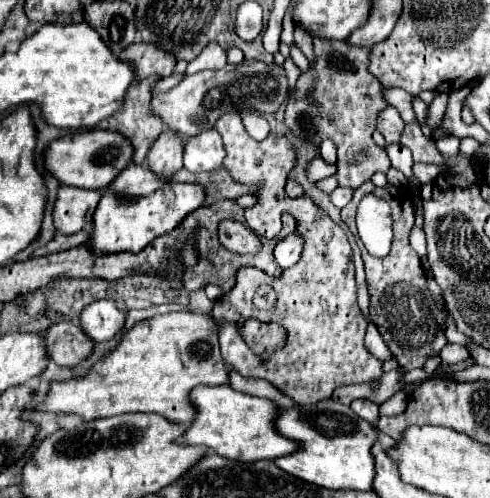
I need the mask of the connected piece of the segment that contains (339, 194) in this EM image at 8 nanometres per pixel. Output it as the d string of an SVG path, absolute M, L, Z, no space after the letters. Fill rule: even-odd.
M337 187L331 194L330 200L333 203L341 203L347 205L352 199L354 190L347 187Z

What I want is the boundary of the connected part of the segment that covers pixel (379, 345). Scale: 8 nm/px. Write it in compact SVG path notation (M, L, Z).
M369 323L369 329L367 329L364 344L365 347L369 347L369 351L371 351L371 353L375 353L375 355L377 355L377 359L381 359L381 361L385 361L385 359L389 359L389 357L391 357L391 351L387 349L385 341L381 339L381 335L379 335L377 327L375 327L375 325L371 325L371 323Z

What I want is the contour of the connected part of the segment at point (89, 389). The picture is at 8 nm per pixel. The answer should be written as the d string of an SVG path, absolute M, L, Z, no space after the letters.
M169 313L157 315L145 321L135 323L105 355L105 359L97 361L91 371L77 379L67 381L51 381L49 391L43 403L39 403L37 411L49 413L75 413L83 421L93 421L101 417L113 417L121 413L157 413L171 423L191 423L193 419L193 405L189 405L189 391L197 385L223 385L229 379L229 369L223 363L219 351L219 335L217 323L209 315L195 315L195 313Z

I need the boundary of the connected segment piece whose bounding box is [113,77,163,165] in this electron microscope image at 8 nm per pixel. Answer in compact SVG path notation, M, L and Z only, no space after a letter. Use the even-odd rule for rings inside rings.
M149 77L137 85L133 85L127 95L121 111L113 113L113 119L117 121L117 131L131 141L133 145L133 163L143 163L147 157L147 151L151 143L159 137L163 131L161 119L149 115L149 103L151 103L151 85L157 81L157 77Z

